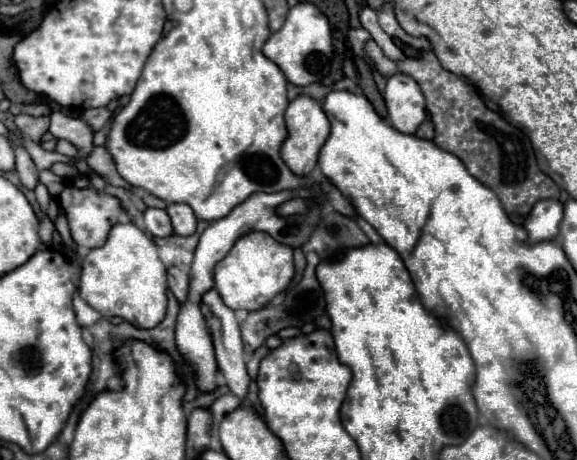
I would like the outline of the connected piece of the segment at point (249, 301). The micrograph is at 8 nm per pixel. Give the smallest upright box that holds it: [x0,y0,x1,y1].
[214,231,296,311]

